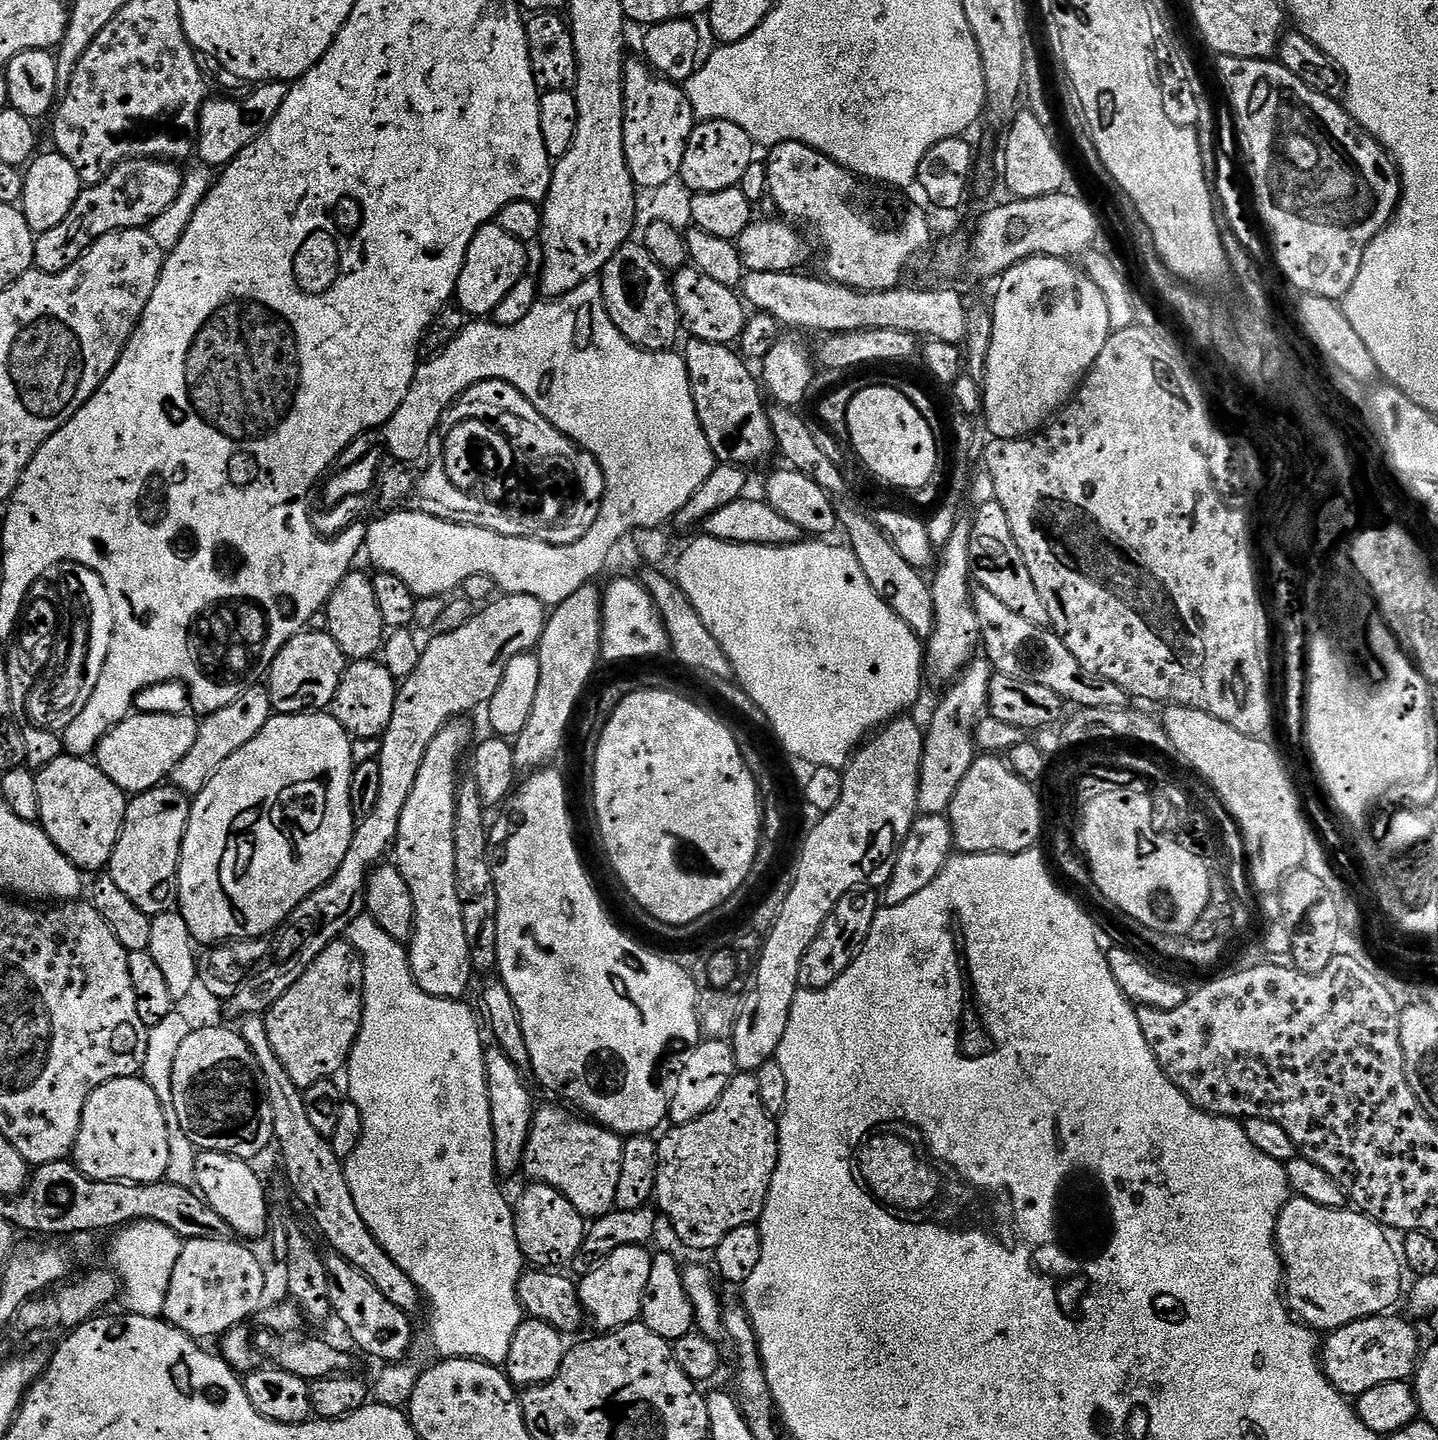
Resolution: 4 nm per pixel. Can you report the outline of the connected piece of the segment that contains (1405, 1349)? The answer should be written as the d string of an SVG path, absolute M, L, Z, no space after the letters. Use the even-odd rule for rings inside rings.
M1381 1314L1350 1322L1327 1333L1322 1344L1320 1362L1328 1380L1343 1396L1355 1398L1386 1382L1408 1380L1416 1371L1422 1355L1417 1325L1403 1315ZM1404 1319L1404 1320L1403 1320ZM1416 1327L1416 1328L1415 1328Z

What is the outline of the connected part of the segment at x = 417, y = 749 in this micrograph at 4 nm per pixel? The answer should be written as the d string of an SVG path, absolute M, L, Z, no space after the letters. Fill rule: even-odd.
M504 594L491 602L485 603L477 611L475 616L466 622L466 626L458 626L458 630L450 630L450 634L436 634L432 641L423 645L421 660L414 672L402 680L396 693L394 702L394 715L390 718L390 726L379 737L380 773L382 783L378 790L378 802L374 804L374 810L370 810L368 816L363 817L356 825L356 833L350 842L350 850L346 852L346 858L342 860L342 866L314 894L310 894L299 906L292 911L291 919L287 921L283 929L284 937L280 945L275 945L274 952L280 956L288 956L284 964L272 964L268 962L259 970L253 972L251 978L226 1002L226 1008L235 1018L246 1016L259 1016L266 1014L310 970L310 966L335 940L341 939L347 933L350 922L354 918L365 915L364 892L368 888L368 876L372 869L377 867L385 859L384 856L393 851L398 834L398 822L402 822L402 810L406 801L410 798L410 790L414 790L414 782L418 782L418 770L422 770L422 758L426 758L426 750L430 750L430 742L434 742L436 735L441 732L451 720L467 717L467 712L472 712L476 707L487 705L494 698L494 690L498 690L498 682L502 682L502 674L506 674L506 666L510 666L510 658L514 658L523 652L532 652L537 647L544 633L544 627L548 621L550 612L541 600L530 594Z

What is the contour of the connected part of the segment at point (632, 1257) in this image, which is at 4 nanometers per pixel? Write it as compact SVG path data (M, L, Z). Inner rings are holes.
M622 1246L614 1250L592 1272L579 1281L580 1305L585 1313L597 1324L601 1333L613 1332L627 1324L640 1320L642 1298L646 1294L646 1281L650 1279L653 1253L644 1246Z

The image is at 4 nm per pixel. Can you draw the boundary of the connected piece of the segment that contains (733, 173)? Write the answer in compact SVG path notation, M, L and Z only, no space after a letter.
M702 120L693 127L686 142L686 154L682 158L679 183L689 188L689 193L717 192L735 188L754 163L754 145L750 134L742 126L725 120Z

